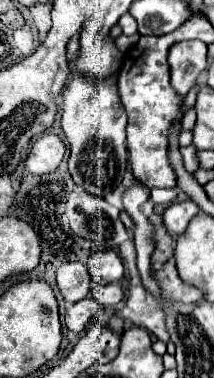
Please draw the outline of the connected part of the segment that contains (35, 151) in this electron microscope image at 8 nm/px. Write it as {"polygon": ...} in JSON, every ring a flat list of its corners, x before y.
{"polygon":[[44,134,34,144,26,158,26,170,32,174,54,172,64,158,64,144,56,134]]}

